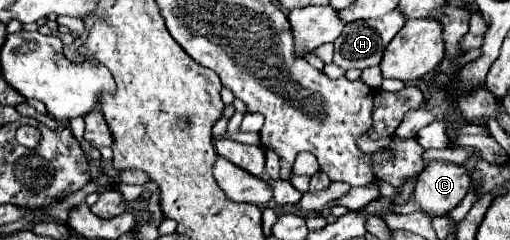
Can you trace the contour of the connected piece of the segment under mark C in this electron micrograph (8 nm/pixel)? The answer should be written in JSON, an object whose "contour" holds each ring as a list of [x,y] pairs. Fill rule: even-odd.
{"contour":[[[433,160],[419,174],[413,200],[427,216],[445,216],[465,198],[469,188],[471,178],[465,166]]]}

